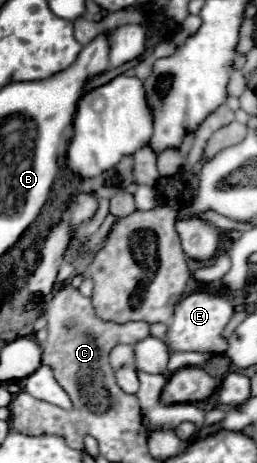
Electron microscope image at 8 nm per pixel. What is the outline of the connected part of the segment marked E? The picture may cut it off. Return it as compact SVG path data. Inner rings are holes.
M194 291L192 295L184 297L176 309L172 323L168 325L166 343L172 351L218 351L222 353L228 347L228 341L222 339L222 329L232 319L234 307L230 305L230 297L224 293L210 293L208 291Z

